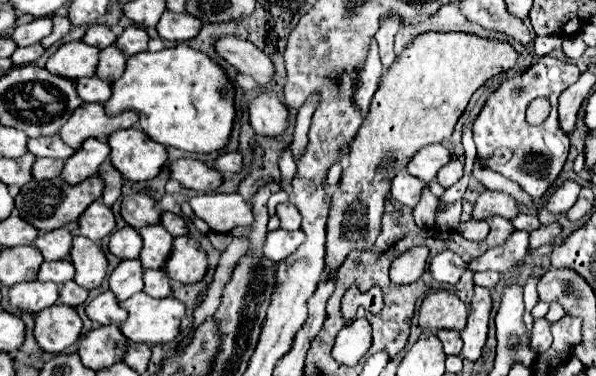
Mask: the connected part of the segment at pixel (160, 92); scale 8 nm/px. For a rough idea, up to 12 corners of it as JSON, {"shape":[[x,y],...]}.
{"shape":[[186,43],[132,55],[108,115],[166,147],[220,153],[228,73]]}

